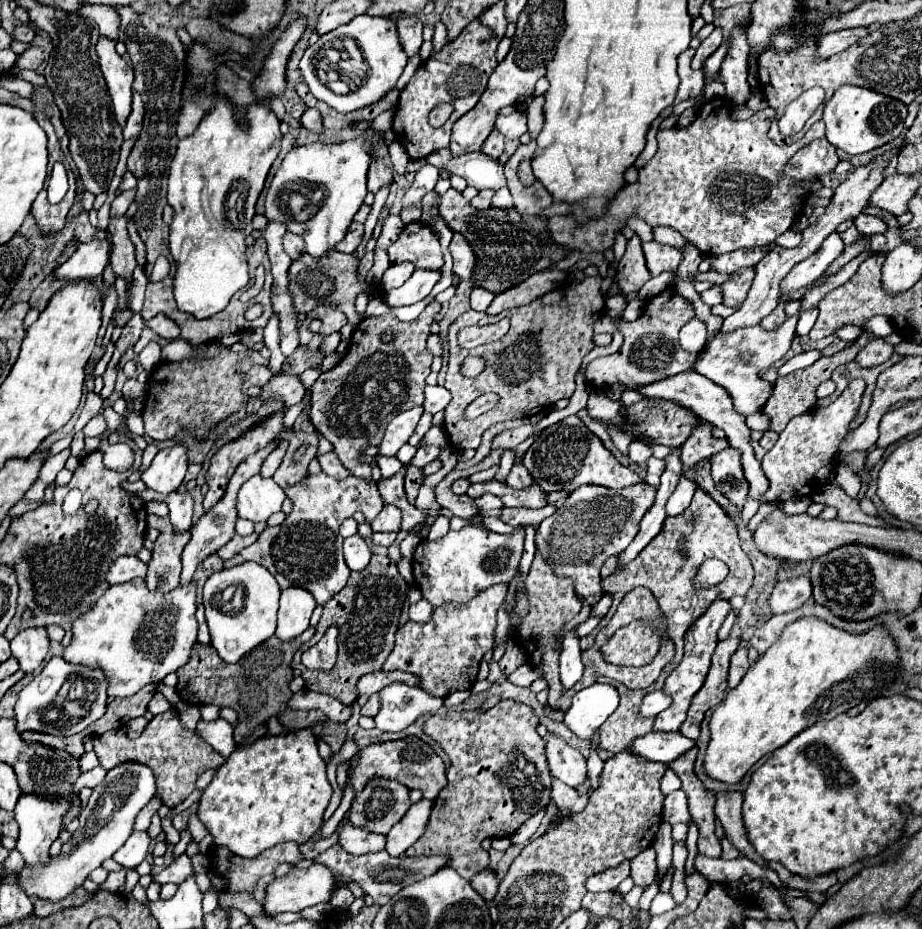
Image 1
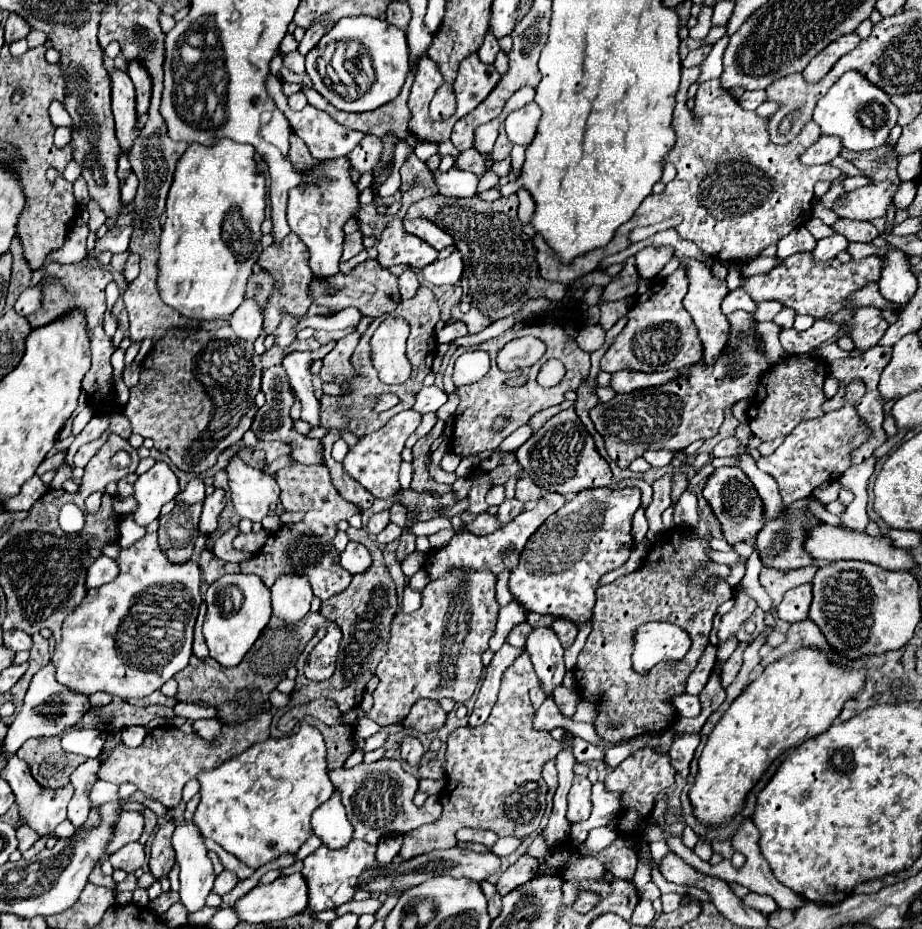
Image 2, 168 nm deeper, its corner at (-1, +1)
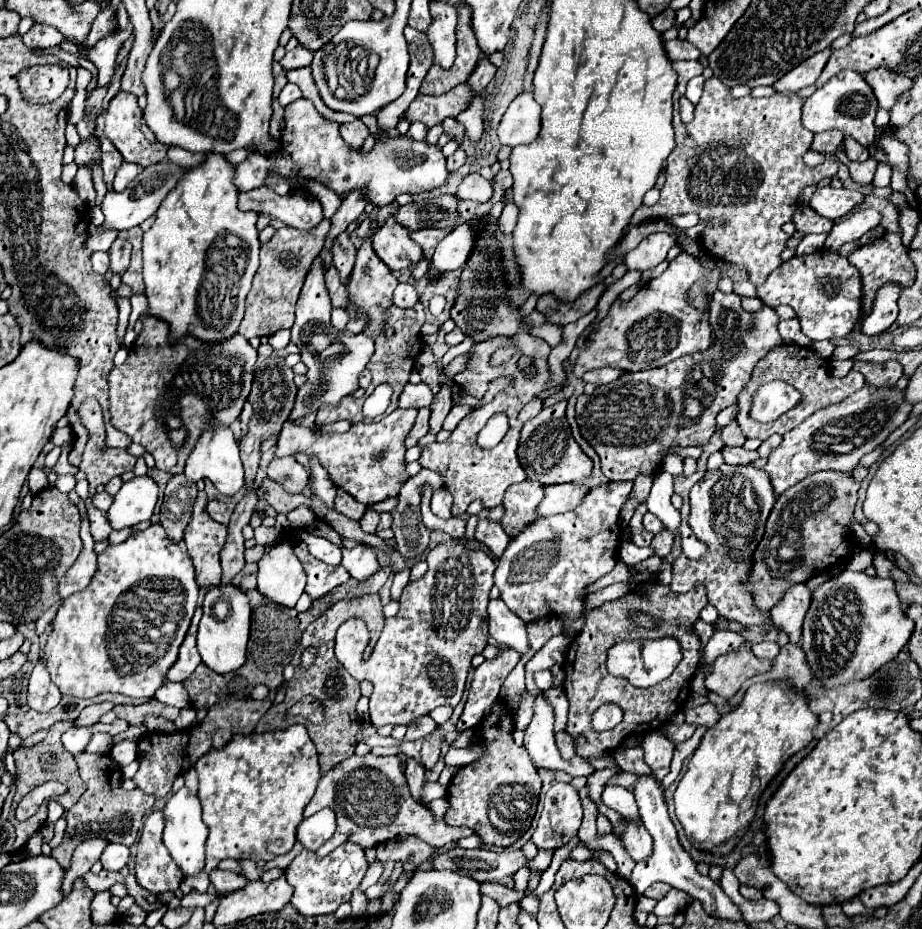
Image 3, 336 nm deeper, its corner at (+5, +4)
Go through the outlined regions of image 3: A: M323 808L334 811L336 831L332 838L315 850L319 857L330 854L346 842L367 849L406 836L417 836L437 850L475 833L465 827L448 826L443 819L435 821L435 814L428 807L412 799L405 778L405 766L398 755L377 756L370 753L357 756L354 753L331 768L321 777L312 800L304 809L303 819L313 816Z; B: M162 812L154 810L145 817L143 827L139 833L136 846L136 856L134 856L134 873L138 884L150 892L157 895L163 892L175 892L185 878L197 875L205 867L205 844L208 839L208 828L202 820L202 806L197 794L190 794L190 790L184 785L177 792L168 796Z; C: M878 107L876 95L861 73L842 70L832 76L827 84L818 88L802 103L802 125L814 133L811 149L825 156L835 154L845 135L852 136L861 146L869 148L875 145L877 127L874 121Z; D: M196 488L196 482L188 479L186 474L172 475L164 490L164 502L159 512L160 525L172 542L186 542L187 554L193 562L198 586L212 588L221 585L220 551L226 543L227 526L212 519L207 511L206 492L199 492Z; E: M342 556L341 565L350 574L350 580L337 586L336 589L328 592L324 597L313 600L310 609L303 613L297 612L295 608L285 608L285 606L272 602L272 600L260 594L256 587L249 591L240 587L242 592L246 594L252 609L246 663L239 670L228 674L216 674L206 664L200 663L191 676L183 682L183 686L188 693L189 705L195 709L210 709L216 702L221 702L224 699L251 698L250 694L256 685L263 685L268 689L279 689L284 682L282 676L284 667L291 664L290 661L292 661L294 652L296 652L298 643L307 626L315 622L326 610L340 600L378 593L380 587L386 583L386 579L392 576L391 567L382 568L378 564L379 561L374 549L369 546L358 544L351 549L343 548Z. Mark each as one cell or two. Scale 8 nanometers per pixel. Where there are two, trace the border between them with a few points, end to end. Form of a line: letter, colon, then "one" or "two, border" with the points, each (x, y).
A: one
B: two, border (161, 812), (163, 818), (161, 835), (163, 843), (172, 860), (185, 877)
C: two, border (814, 134), (819, 131), (836, 128), (844, 135)
D: two, border (198, 491), (192, 504), (189, 520), (183, 530), (183, 539)
E: two, border (381, 567), (363, 581), (350, 577)

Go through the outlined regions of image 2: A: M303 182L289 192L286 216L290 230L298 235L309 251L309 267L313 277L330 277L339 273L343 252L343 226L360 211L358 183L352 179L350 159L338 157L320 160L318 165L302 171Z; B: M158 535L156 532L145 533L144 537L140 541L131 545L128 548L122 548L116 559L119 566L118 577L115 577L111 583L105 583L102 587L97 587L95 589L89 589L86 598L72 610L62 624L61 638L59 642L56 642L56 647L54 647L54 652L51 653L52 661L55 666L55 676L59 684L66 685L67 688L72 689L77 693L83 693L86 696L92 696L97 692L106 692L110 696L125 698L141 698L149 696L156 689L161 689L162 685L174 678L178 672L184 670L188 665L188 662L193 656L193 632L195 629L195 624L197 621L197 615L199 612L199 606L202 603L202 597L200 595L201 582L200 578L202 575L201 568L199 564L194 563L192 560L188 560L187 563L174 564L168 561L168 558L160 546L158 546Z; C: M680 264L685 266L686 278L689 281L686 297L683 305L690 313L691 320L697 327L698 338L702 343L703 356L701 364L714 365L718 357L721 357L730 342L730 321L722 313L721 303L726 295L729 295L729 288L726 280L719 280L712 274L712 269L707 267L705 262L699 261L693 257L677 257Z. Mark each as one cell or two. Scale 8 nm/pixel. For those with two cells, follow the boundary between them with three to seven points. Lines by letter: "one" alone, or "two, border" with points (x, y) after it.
A: one
B: one
C: one

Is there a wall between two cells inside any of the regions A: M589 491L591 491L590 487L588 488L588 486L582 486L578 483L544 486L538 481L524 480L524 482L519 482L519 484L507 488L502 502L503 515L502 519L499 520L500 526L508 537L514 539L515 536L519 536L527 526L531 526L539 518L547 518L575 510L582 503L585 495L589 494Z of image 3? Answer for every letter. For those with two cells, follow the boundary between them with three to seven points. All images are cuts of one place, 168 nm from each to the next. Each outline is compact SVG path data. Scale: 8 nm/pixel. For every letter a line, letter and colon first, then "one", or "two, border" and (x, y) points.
A: two, border (545, 486), (544, 495), (536, 507), (536, 514), (539, 517)

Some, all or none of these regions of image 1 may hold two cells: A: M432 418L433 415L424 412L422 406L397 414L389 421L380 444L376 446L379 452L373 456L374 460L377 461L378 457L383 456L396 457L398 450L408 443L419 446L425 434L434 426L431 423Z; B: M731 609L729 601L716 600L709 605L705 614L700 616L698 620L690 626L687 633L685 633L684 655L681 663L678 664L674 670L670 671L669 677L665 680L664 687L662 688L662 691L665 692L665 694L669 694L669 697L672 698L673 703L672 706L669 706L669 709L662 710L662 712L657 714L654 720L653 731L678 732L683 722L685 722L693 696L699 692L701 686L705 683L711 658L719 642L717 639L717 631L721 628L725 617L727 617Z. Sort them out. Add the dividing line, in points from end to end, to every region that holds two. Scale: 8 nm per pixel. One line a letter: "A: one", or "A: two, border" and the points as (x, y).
A: two, border (424, 413), (420, 416), (407, 440), (408, 442)
B: one

